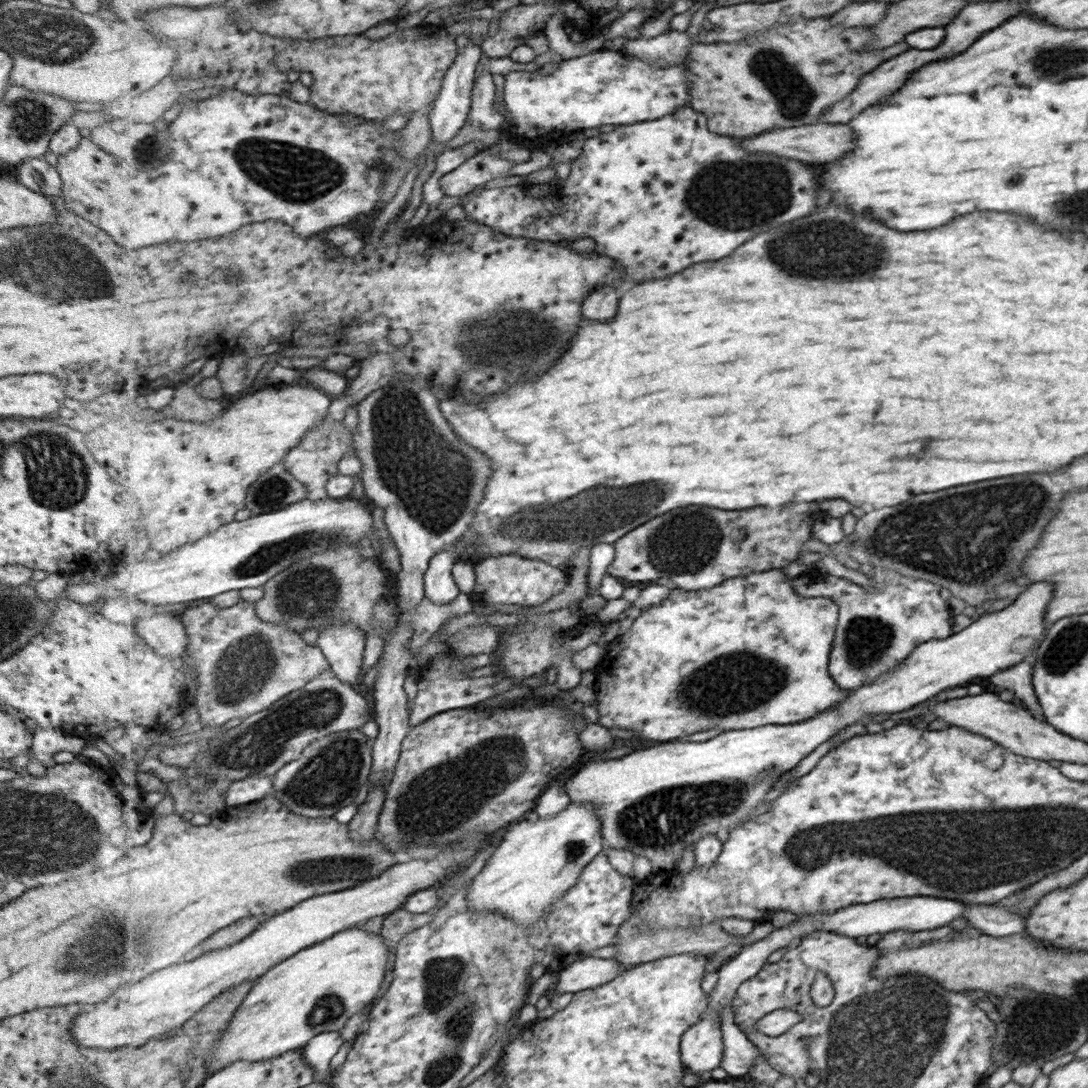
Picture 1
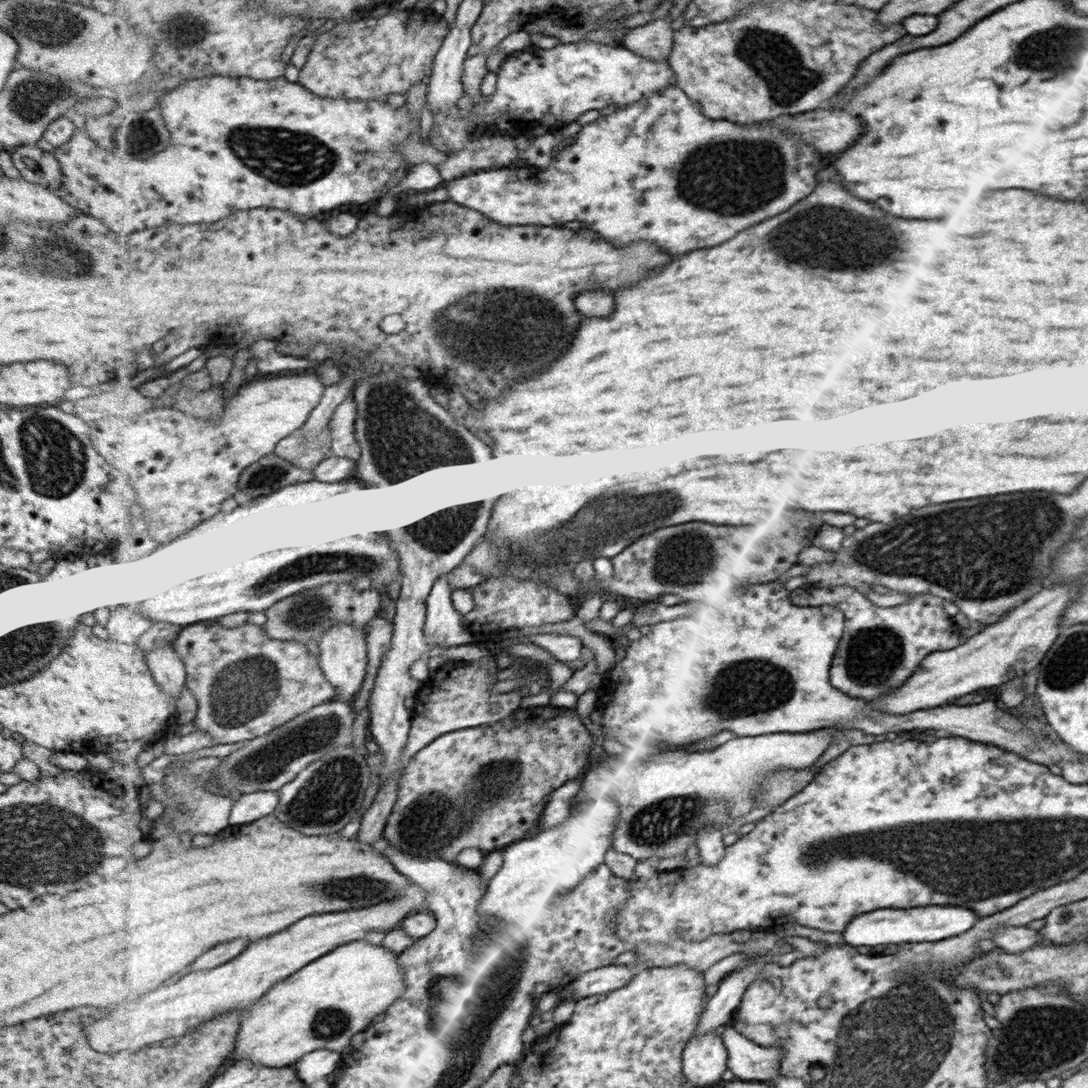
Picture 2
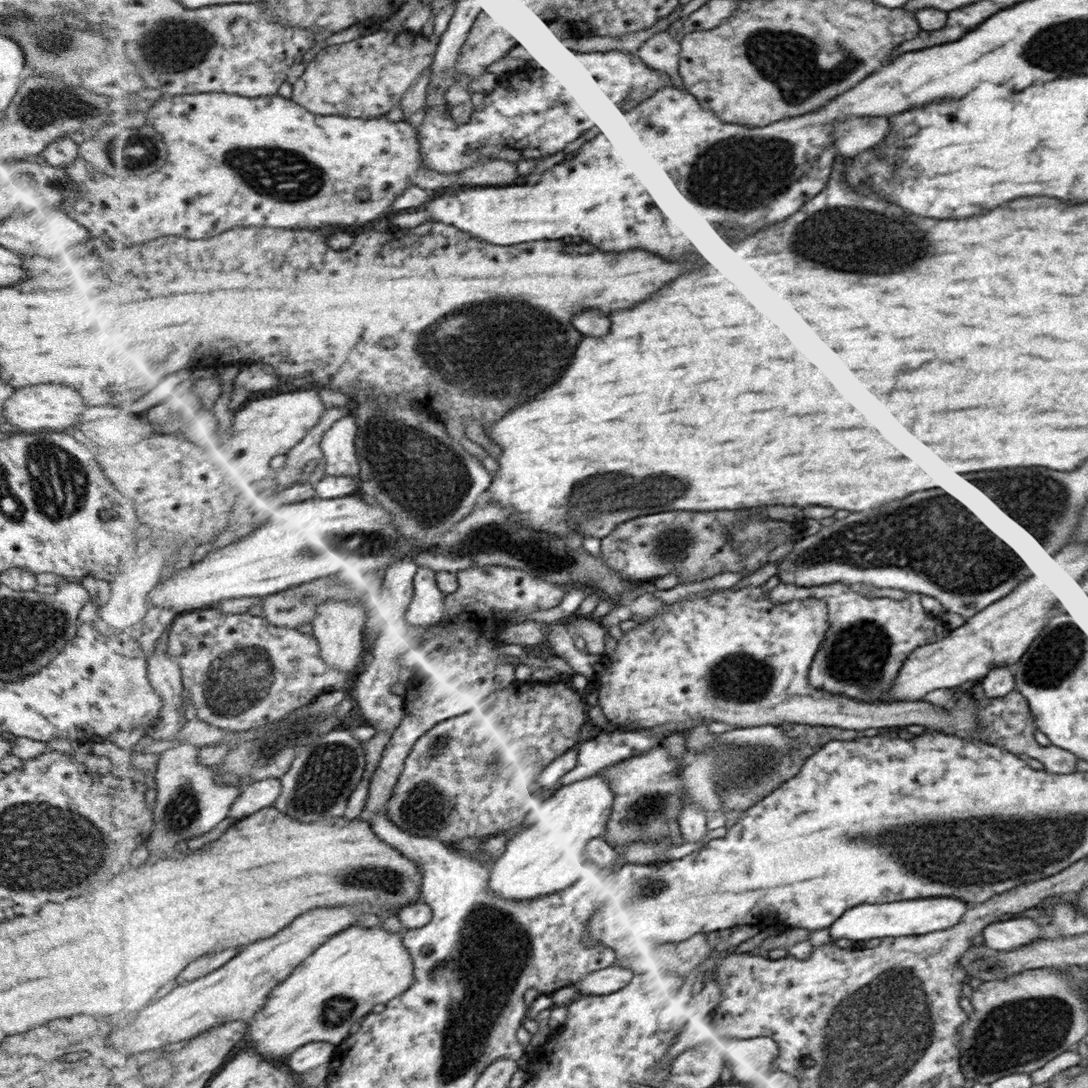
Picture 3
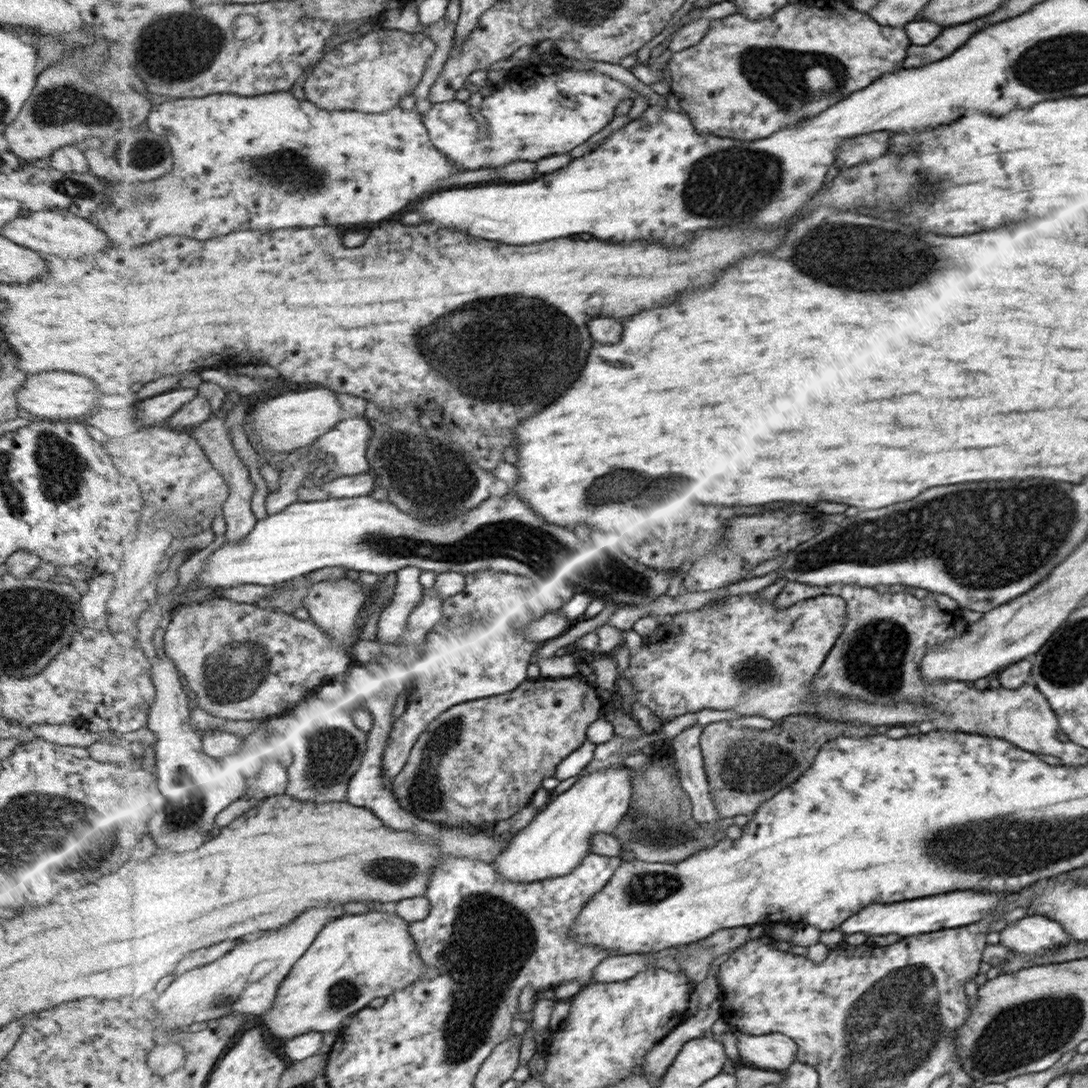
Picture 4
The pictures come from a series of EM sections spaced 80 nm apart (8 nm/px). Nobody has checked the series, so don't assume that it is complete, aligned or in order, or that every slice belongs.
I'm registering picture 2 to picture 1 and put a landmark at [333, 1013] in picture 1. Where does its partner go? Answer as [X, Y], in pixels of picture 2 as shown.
[333, 1030]

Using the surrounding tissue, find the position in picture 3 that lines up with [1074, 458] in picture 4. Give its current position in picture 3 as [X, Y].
[1072, 449]

